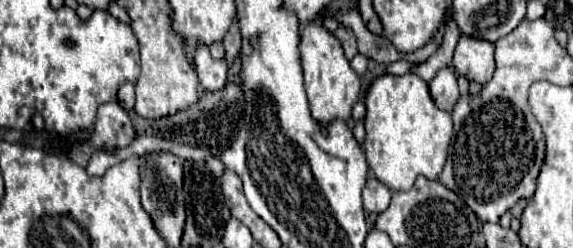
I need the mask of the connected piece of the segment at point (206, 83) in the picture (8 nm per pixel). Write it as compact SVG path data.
M198 43L194 47L194 67L200 77L200 83L208 91L218 91L226 85L226 71L228 63L226 61L216 61L212 59L210 51L206 45Z

